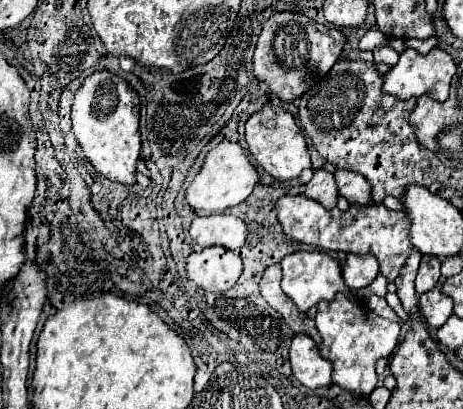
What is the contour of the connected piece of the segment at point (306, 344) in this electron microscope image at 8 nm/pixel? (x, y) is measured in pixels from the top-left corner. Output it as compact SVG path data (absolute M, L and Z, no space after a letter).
M295 335L289 351L289 361L293 367L293 375L307 389L319 389L331 385L333 363L321 357L319 347L311 341L309 335Z

